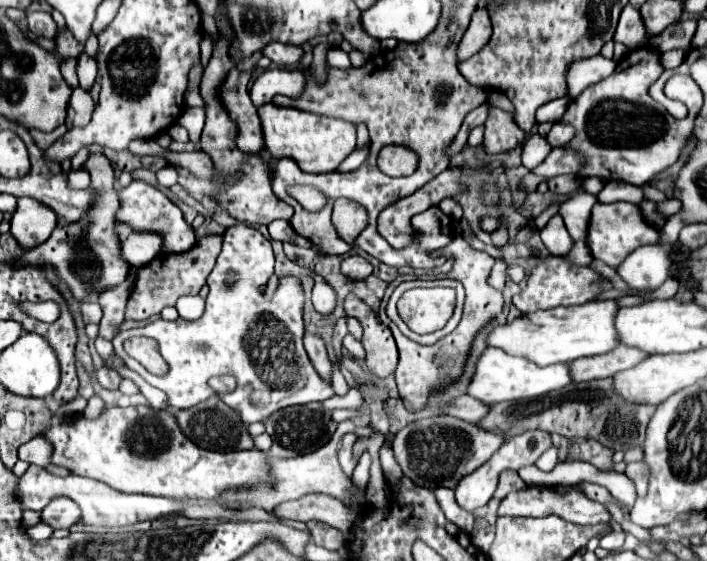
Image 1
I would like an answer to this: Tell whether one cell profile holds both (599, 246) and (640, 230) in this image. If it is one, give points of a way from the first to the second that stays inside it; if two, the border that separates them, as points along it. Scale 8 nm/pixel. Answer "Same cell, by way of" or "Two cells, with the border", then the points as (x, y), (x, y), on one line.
Same cell, by way of (606, 242), (613, 234)

